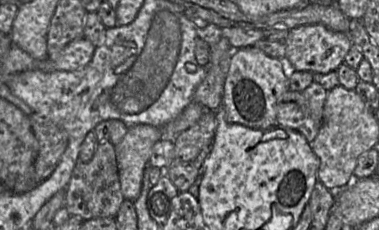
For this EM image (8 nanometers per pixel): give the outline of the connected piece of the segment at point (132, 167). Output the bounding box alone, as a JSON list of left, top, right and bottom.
[115,101,206,202]

